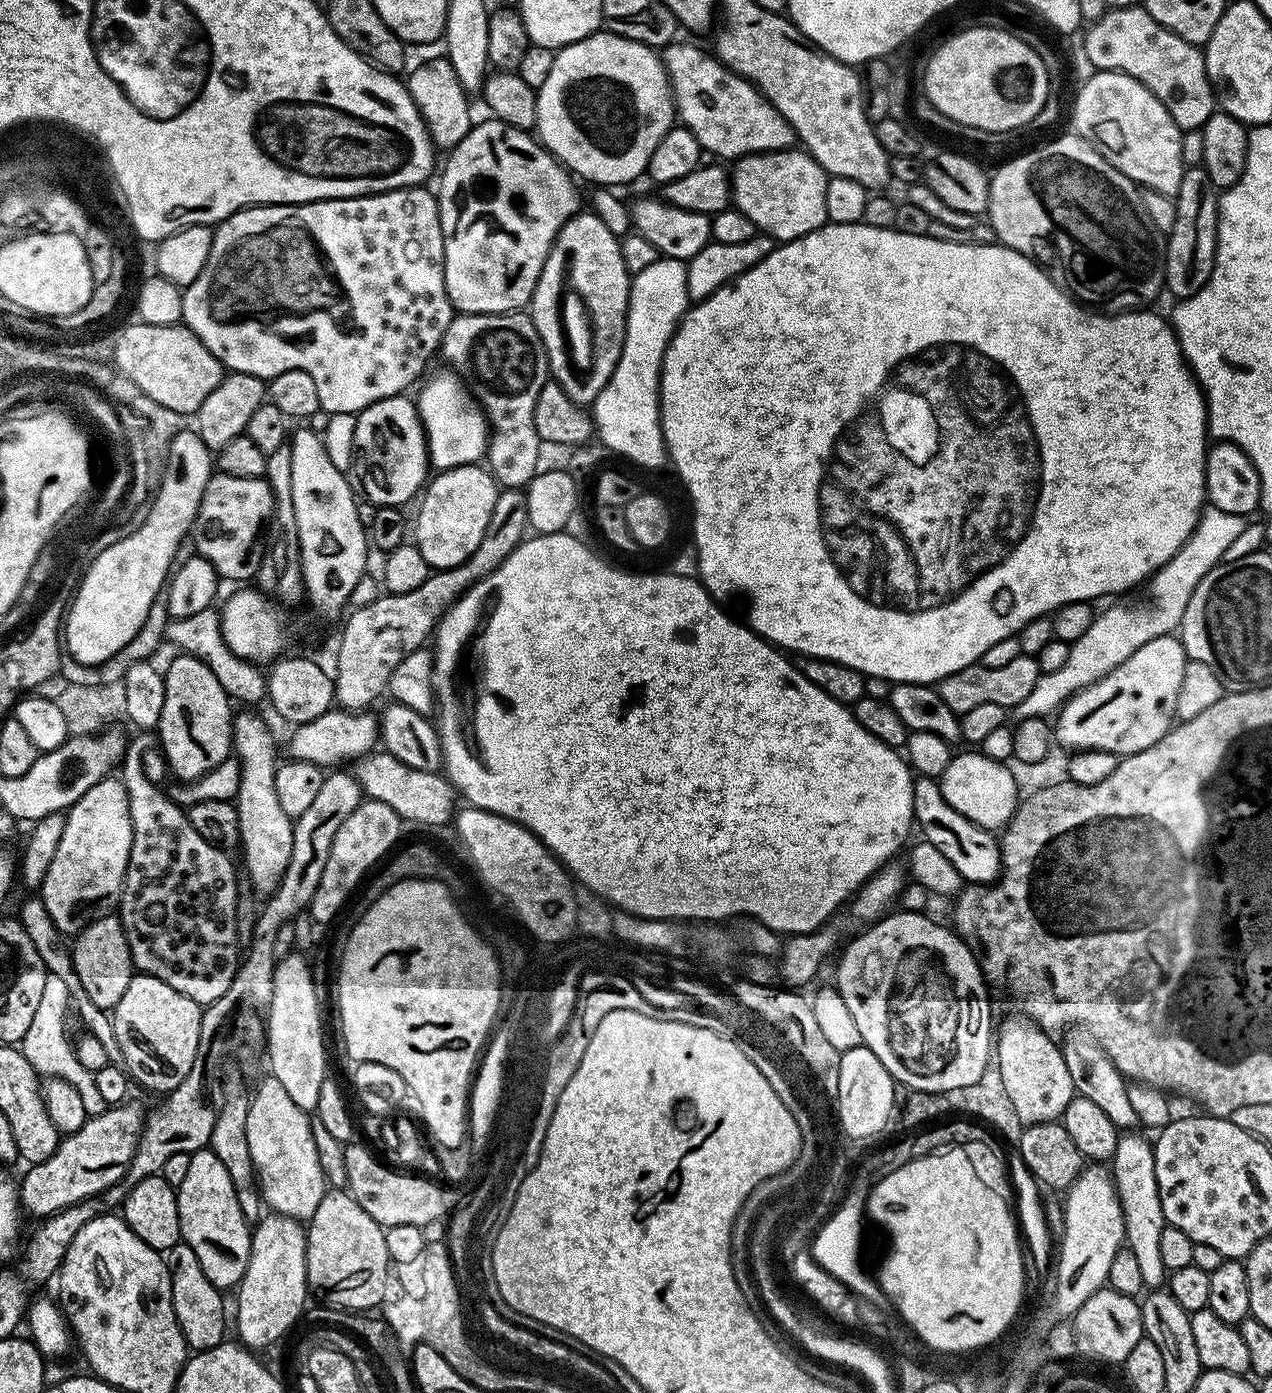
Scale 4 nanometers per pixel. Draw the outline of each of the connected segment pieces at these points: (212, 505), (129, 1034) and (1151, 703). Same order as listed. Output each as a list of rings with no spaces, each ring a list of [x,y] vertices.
[[[213,474],[210,478],[210,482],[206,486],[206,494],[202,494],[202,502],[200,503],[200,509],[196,515],[196,522],[194,525],[194,540],[196,536],[196,548],[195,551],[202,557],[209,560],[214,566],[217,577],[223,578],[224,576],[228,580],[244,580],[240,582],[248,582],[257,575],[260,566],[261,553],[258,551],[258,545],[262,540],[262,533],[265,531],[267,522],[273,516],[273,494],[271,487],[264,478],[234,478],[233,476],[226,476],[223,474]]]
[[[133,975],[126,994],[118,998],[110,1017],[125,1059],[126,1071],[133,1081],[152,1092],[167,1094],[183,1082],[190,1070],[197,1067],[196,1051],[201,1051],[201,1005],[195,1004],[186,994],[178,994],[174,986],[166,986],[153,976]]]
[[[1175,635],[1146,642],[1122,666],[1064,702],[1054,720],[1055,743],[1067,750],[1113,752],[1118,758],[1145,752],[1173,727],[1185,663],[1184,647]]]

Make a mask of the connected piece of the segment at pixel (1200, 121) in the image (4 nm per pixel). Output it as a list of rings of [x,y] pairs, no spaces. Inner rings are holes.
[[[1144,7],[1111,9],[1089,28],[1092,29],[1084,36],[1084,52],[1093,64],[1091,67],[1101,72],[1121,72],[1146,86],[1146,90],[1150,90],[1150,94],[1154,94],[1154,98],[1158,98],[1158,102],[1166,106],[1170,118],[1180,127],[1181,133],[1203,129],[1204,123],[1217,111],[1216,93],[1212,91],[1212,83],[1208,81],[1203,51],[1154,22],[1154,18],[1150,18]]]

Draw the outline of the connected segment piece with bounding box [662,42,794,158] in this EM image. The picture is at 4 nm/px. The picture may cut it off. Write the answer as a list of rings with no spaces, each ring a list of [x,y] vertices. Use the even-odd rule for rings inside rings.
[[[673,42],[663,49],[664,68],[668,71],[668,83],[672,86],[672,98],[676,101],[676,115],[683,127],[696,135],[701,149],[713,151],[716,157],[751,156],[753,152],[779,152],[793,147],[794,133],[782,118],[782,114],[769,100],[764,99],[753,85],[742,76],[731,72],[716,59],[711,51],[703,52],[692,44]]]

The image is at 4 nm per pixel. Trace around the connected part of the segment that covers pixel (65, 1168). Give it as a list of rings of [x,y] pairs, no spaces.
[[[125,1102],[108,1106],[98,1115],[88,1116],[84,1125],[76,1133],[70,1133],[61,1139],[54,1154],[50,1154],[50,1158],[31,1165],[27,1169],[29,1172],[24,1177],[19,1177],[18,1180],[18,1195],[23,1207],[27,1211],[29,1208],[34,1215],[40,1216],[39,1218],[47,1218],[64,1208],[99,1197],[115,1184],[121,1183],[128,1173],[128,1168],[132,1165],[132,1159],[136,1153],[146,1119],[145,1109],[142,1110],[138,1105],[132,1103]]]

